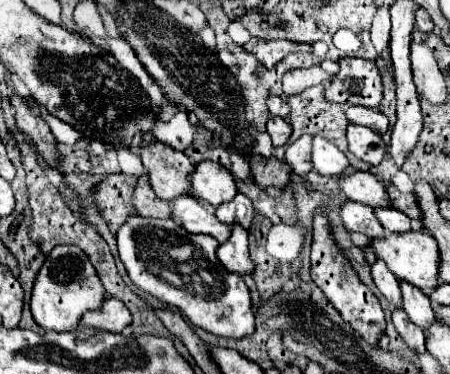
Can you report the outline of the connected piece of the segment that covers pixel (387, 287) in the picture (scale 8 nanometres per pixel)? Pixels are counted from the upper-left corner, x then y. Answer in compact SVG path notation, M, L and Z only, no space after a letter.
M375 259L375 263L371 265L371 275L373 275L373 281L375 281L377 289L387 297L391 307L395 307L395 309L401 307L403 299L401 299L399 281L395 279L395 275L391 275L391 271L387 269L387 265L381 259Z

